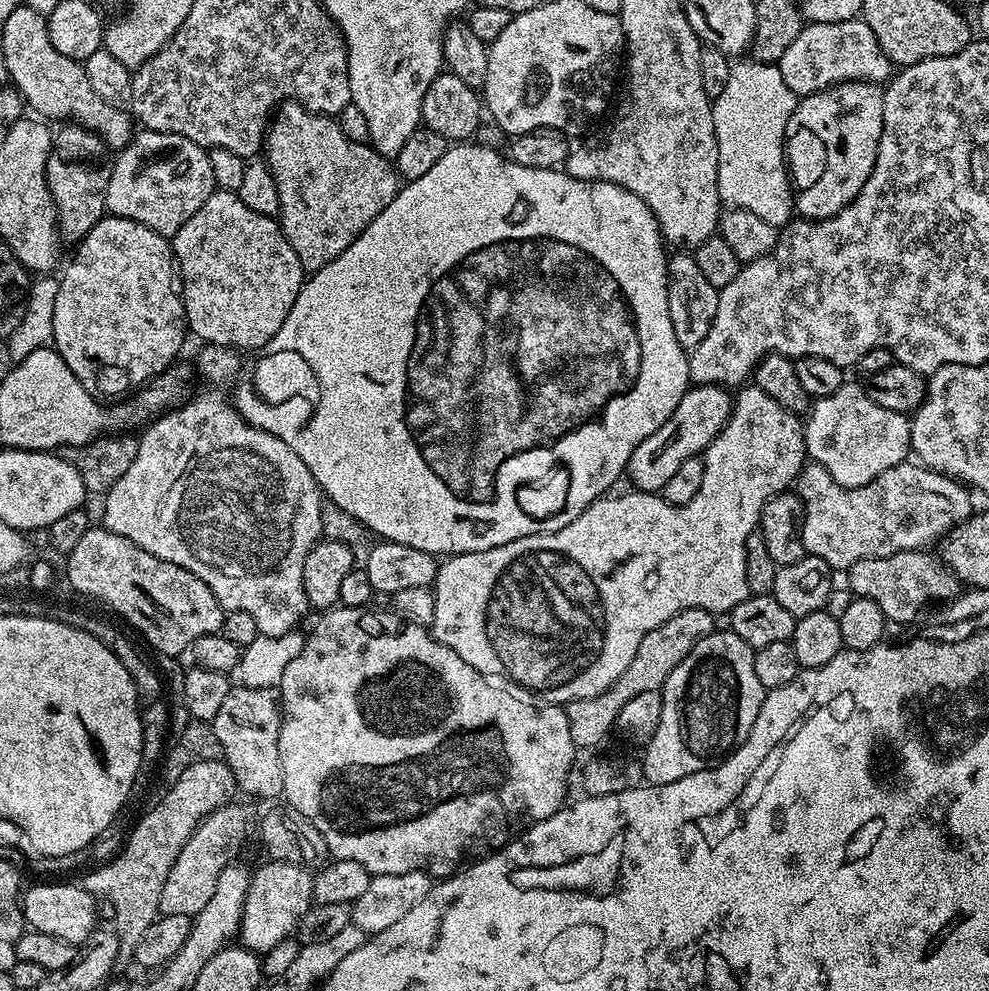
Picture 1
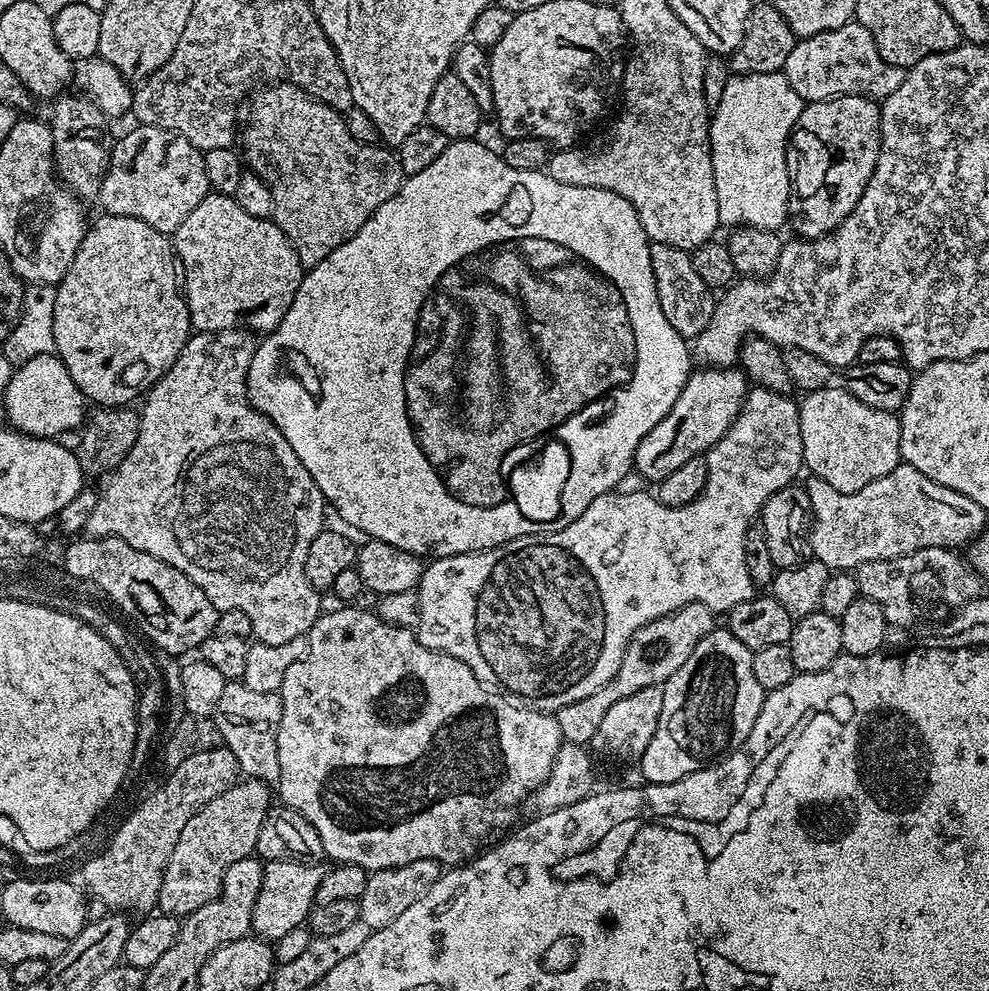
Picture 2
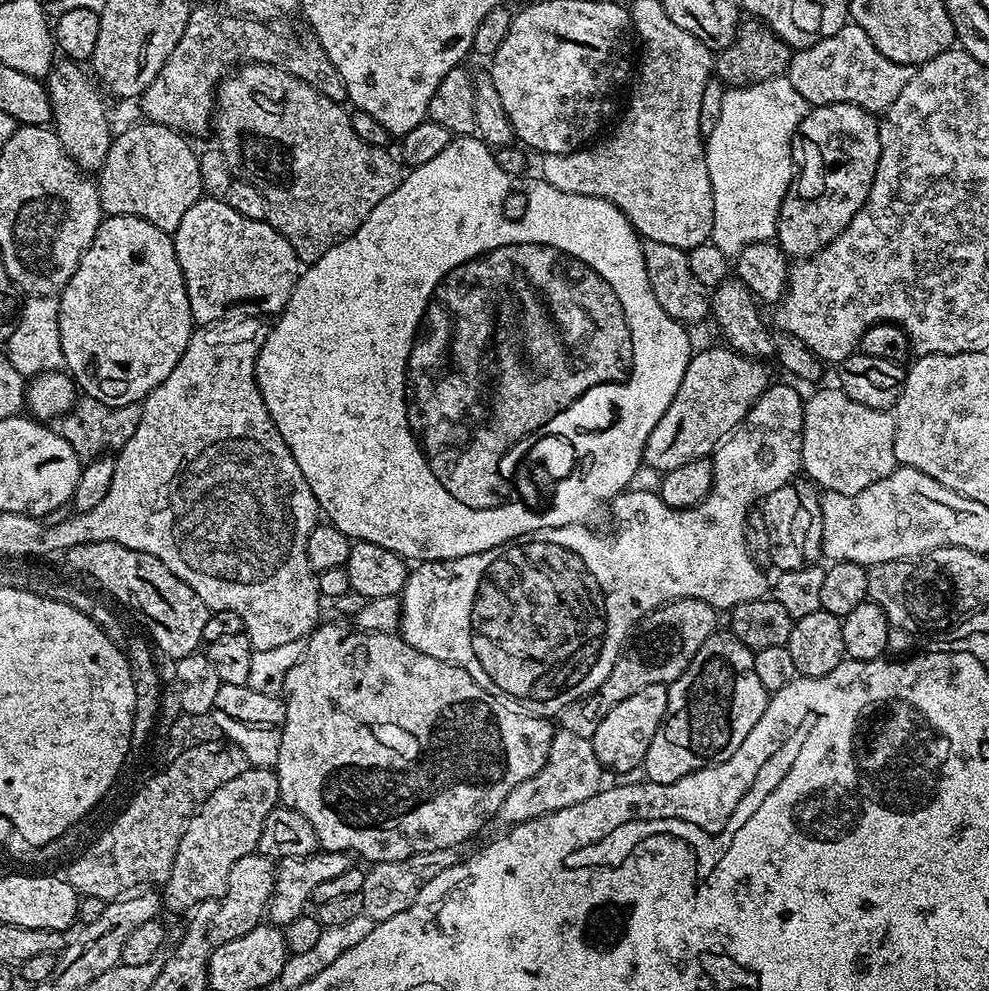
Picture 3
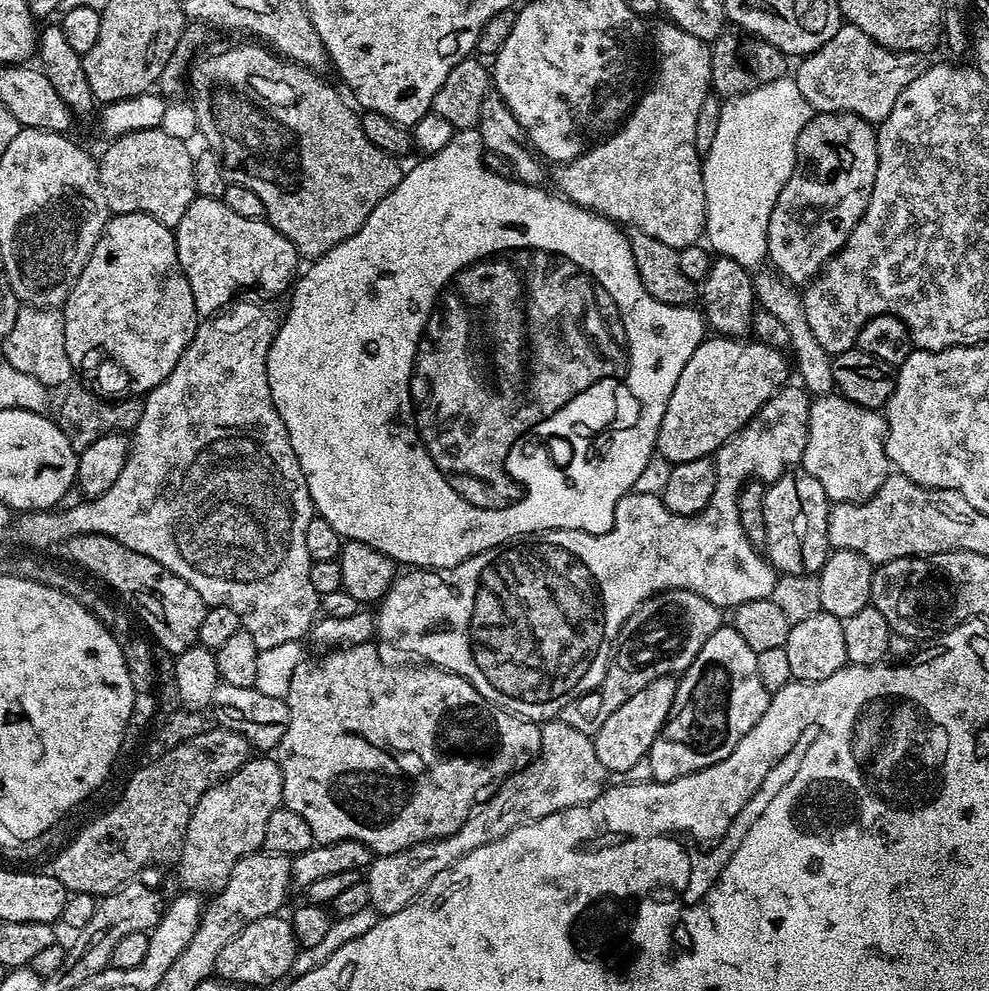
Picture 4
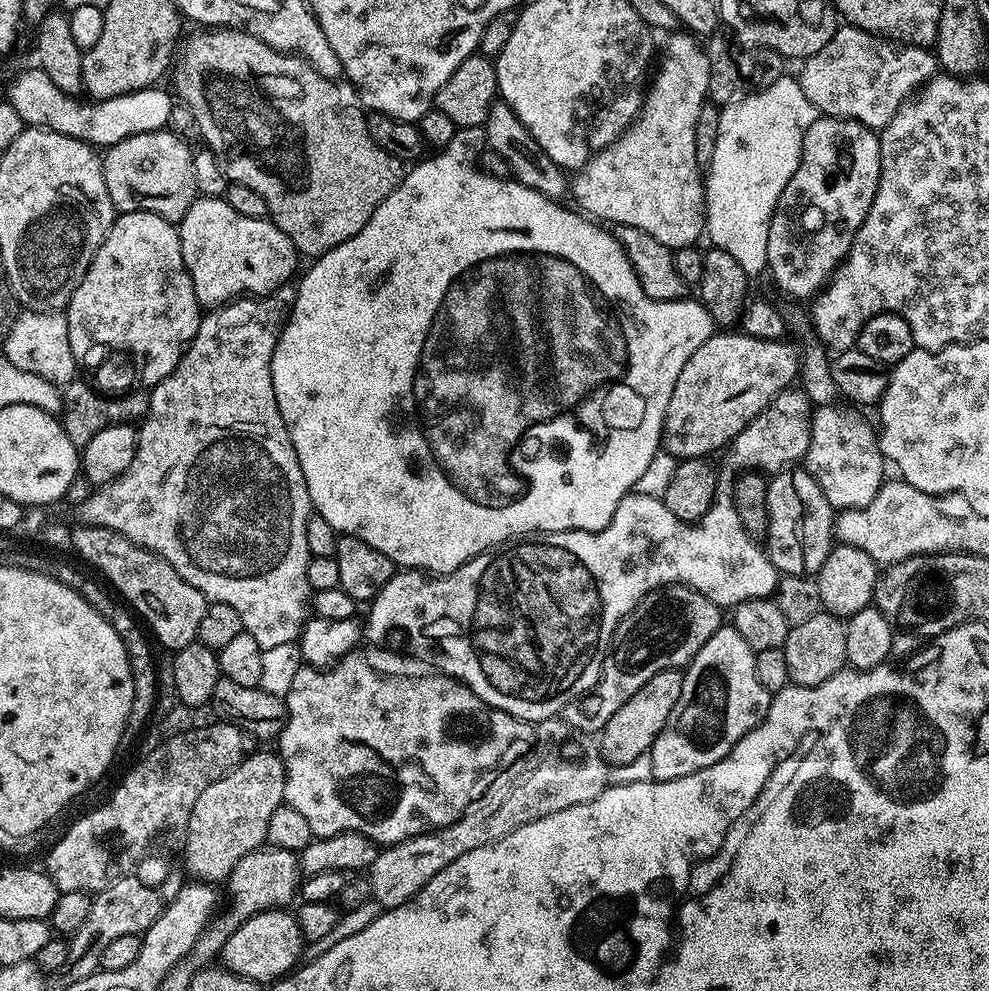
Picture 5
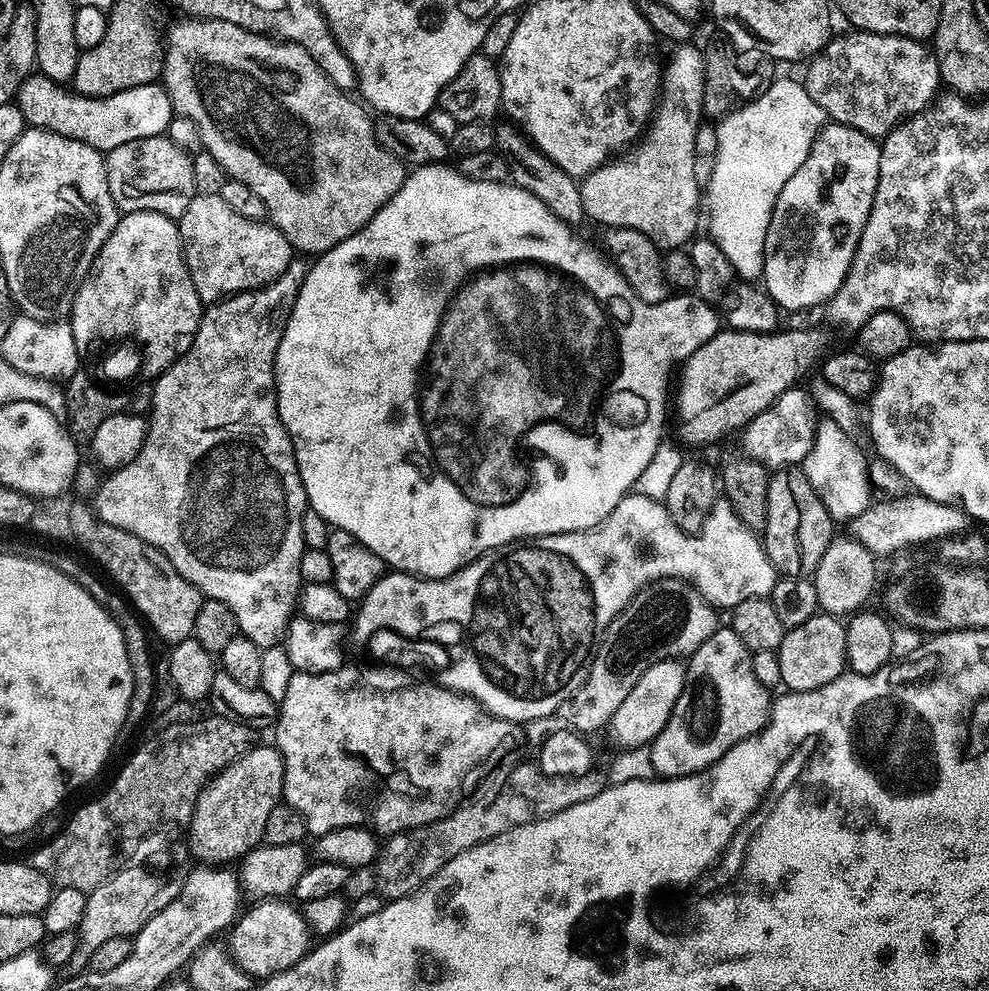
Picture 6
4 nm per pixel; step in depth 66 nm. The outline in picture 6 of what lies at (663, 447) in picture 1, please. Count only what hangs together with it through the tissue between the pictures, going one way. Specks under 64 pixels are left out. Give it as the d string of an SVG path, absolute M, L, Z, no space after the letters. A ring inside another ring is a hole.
M792 328L789 332L733 332L721 330L704 344L696 344L693 352L687 353L684 378L680 382L680 432L688 440L708 444L720 440L727 432L739 433L762 410L769 408L778 397L797 383L800 371L808 372L829 351L828 336L820 328Z

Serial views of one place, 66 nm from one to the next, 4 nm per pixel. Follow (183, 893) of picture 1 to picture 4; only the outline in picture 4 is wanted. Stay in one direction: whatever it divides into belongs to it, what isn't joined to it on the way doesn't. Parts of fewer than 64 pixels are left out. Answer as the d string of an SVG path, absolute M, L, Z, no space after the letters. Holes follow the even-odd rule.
M260 754L257 758L248 759L234 774L230 774L220 784L215 784L194 806L188 829L178 848L176 876L180 879L181 889L192 894L215 894L220 892L230 878L230 870L243 858L257 851L263 845L266 834L266 822L274 810L281 807L284 795L282 794L282 770L271 755Z

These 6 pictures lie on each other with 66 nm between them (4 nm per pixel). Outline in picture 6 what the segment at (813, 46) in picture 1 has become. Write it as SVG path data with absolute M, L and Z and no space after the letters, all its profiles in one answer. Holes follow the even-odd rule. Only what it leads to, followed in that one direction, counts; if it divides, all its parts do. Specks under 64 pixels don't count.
M852 30L849 31L849 33L849 36L840 36L837 40L836 37L829 39L828 43L811 59L810 64L812 64L812 66L808 70L806 87L810 98L814 98L814 102L818 102L818 106L822 106L825 117L827 117L829 121L845 124L873 138L883 138L887 136L897 124L901 123L905 117L915 116L917 112L923 112L937 99L938 93L936 93L936 91L941 91L942 88L940 67L938 66L935 55L933 55L929 49L927 52L927 50L924 49L925 45L921 43L921 41L912 40L909 36L880 36L876 32L865 32L863 30Z

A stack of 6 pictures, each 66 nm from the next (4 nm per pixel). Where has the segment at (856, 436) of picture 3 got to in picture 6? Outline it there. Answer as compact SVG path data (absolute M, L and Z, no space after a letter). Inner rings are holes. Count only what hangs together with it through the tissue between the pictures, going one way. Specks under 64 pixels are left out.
M827 418L816 425L816 437L810 446L810 454L806 454L803 470L810 486L814 486L814 494L826 506L833 521L851 522L858 514L867 510L874 500L872 481L868 478L869 457L864 457L857 441L846 434L846 430L838 427L838 422Z

